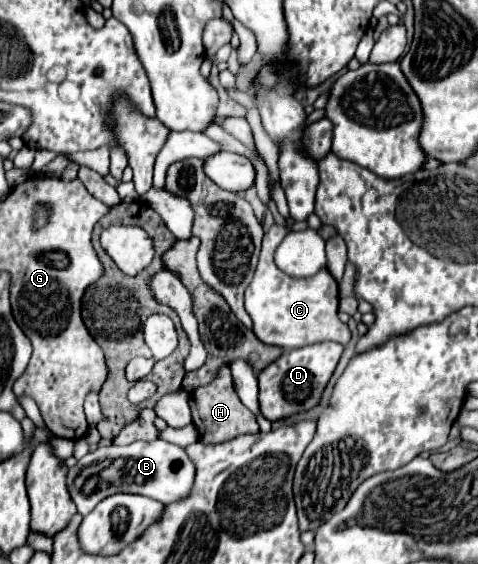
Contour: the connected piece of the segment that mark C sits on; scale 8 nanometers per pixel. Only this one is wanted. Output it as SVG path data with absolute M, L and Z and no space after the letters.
M273 225L265 233L255 277L245 291L245 309L253 321L253 333L265 345L275 345L285 351L321 341L335 341L341 345L349 343L351 339L349 327L341 323L337 317L339 311L337 281L327 269L305 279L293 279L285 275L273 261L273 253L279 245L279 233L287 233L287 229Z

